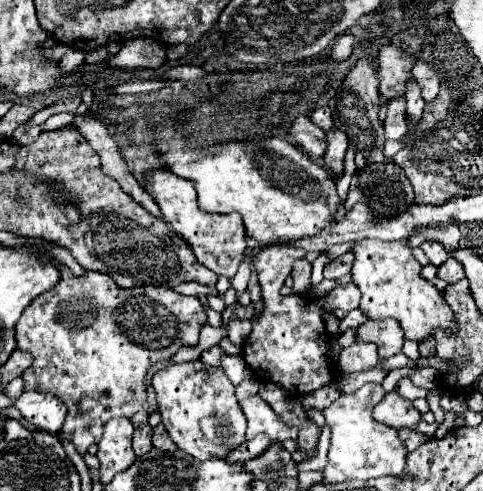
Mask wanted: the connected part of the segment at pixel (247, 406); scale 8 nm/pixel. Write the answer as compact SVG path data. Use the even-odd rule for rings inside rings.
M260 396L244 398L240 402L240 406L248 420L248 430L246 430L248 440L252 440L256 434L266 434L276 442L284 442L288 438L290 440L298 438L298 428L284 424L280 420L280 416L276 412L272 412L272 408Z

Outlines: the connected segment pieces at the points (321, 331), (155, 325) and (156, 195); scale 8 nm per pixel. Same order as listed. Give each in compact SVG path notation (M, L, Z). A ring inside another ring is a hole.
M282 242L268 244L258 252L258 256L254 258L254 270L262 286L264 310L252 324L252 332L242 346L244 360L262 382L280 384L296 396L304 396L334 380L334 368L328 358L332 338L324 326L324 311L342 319L360 304L360 292L354 282L336 284L334 290L322 298L282 296L280 288L284 286L284 280L290 276L294 262L304 256L306 250L296 250L290 244Z
M60 266L62 280L48 292L32 300L16 324L18 348L30 352L34 364L22 374L24 390L50 392L68 408L68 420L62 434L76 446L78 454L86 454L90 444L102 438L102 426L110 418L130 418L138 410L148 408L146 374L156 362L170 360L182 346L196 346L200 330L206 324L204 306L196 296L182 296L164 286L140 286L122 290L114 280L100 272L74 276L66 266Z
M164 170L150 172L150 174L146 174L146 180L148 180L148 194L160 206L164 220L190 244L198 262L202 266L206 266L208 270L212 270L214 274L226 276L228 280L232 280L236 276L238 264L242 262L242 256L246 252L246 230L242 228L242 216L238 216L238 212L226 214L226 216L202 212L196 202L194 184L190 180L174 176L172 172L164 172ZM222 250L224 250L224 266L218 264L218 262L222 262Z

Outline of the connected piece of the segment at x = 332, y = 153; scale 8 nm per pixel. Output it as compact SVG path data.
M340 130L328 132L328 152L324 156L324 162L328 164L328 168L332 168L334 174L340 174L344 168L342 160L344 160L346 148L348 148L348 138L344 132Z

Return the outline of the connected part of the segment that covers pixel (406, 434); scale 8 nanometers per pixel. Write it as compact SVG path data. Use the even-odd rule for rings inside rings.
M402 428L402 430L398 430L400 432L400 438L404 440L404 444L406 444L406 448L410 450L410 452L414 452L418 446L422 446L426 440L430 440L426 434L420 434L420 432L416 432L416 430L406 430L406 428Z

